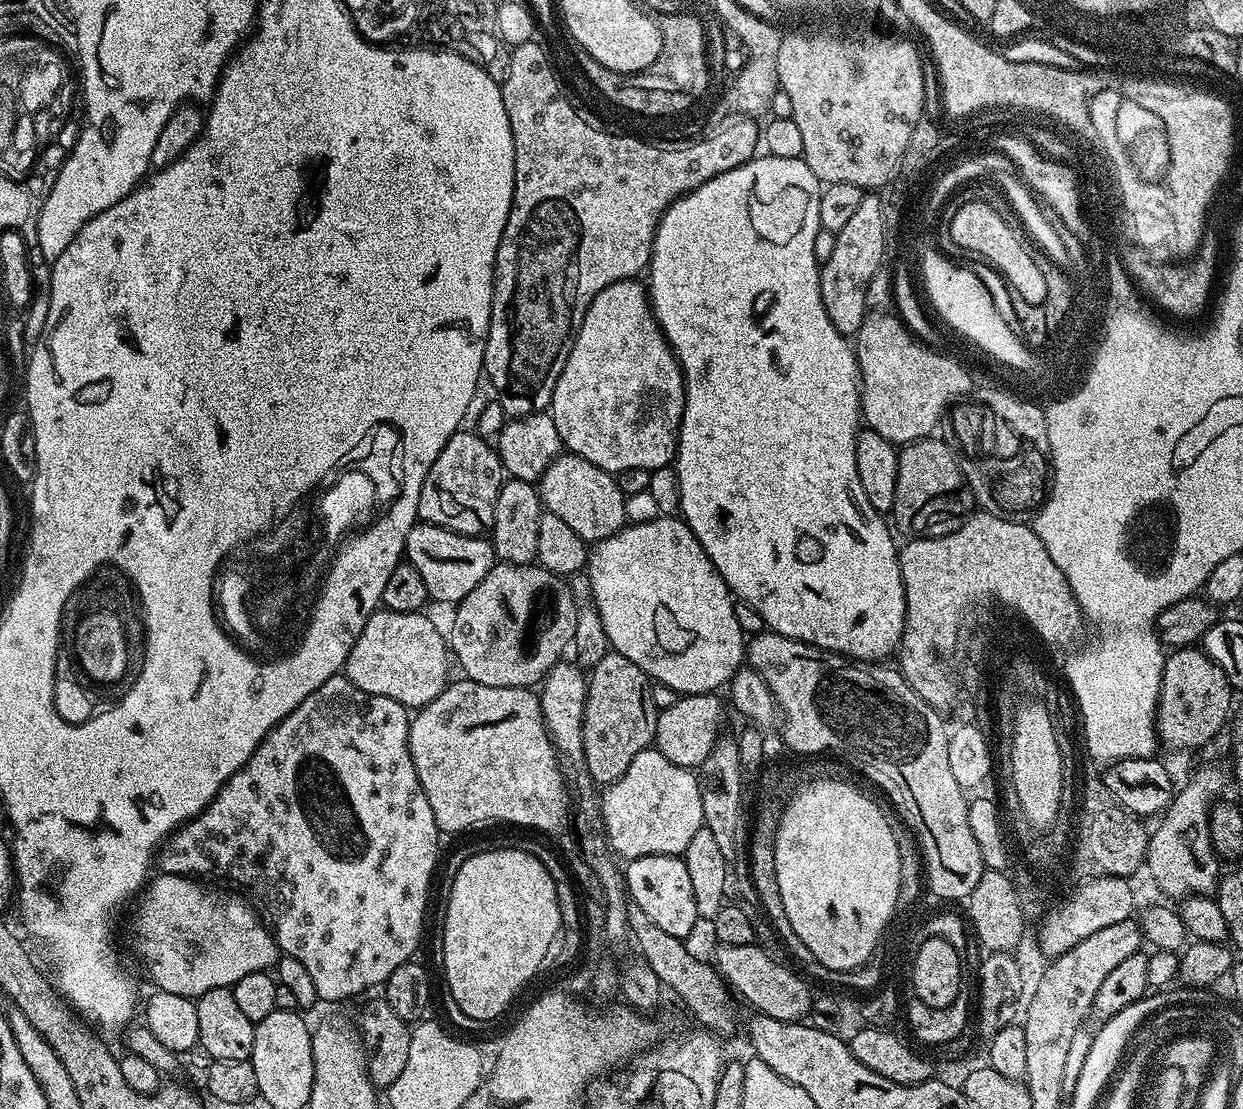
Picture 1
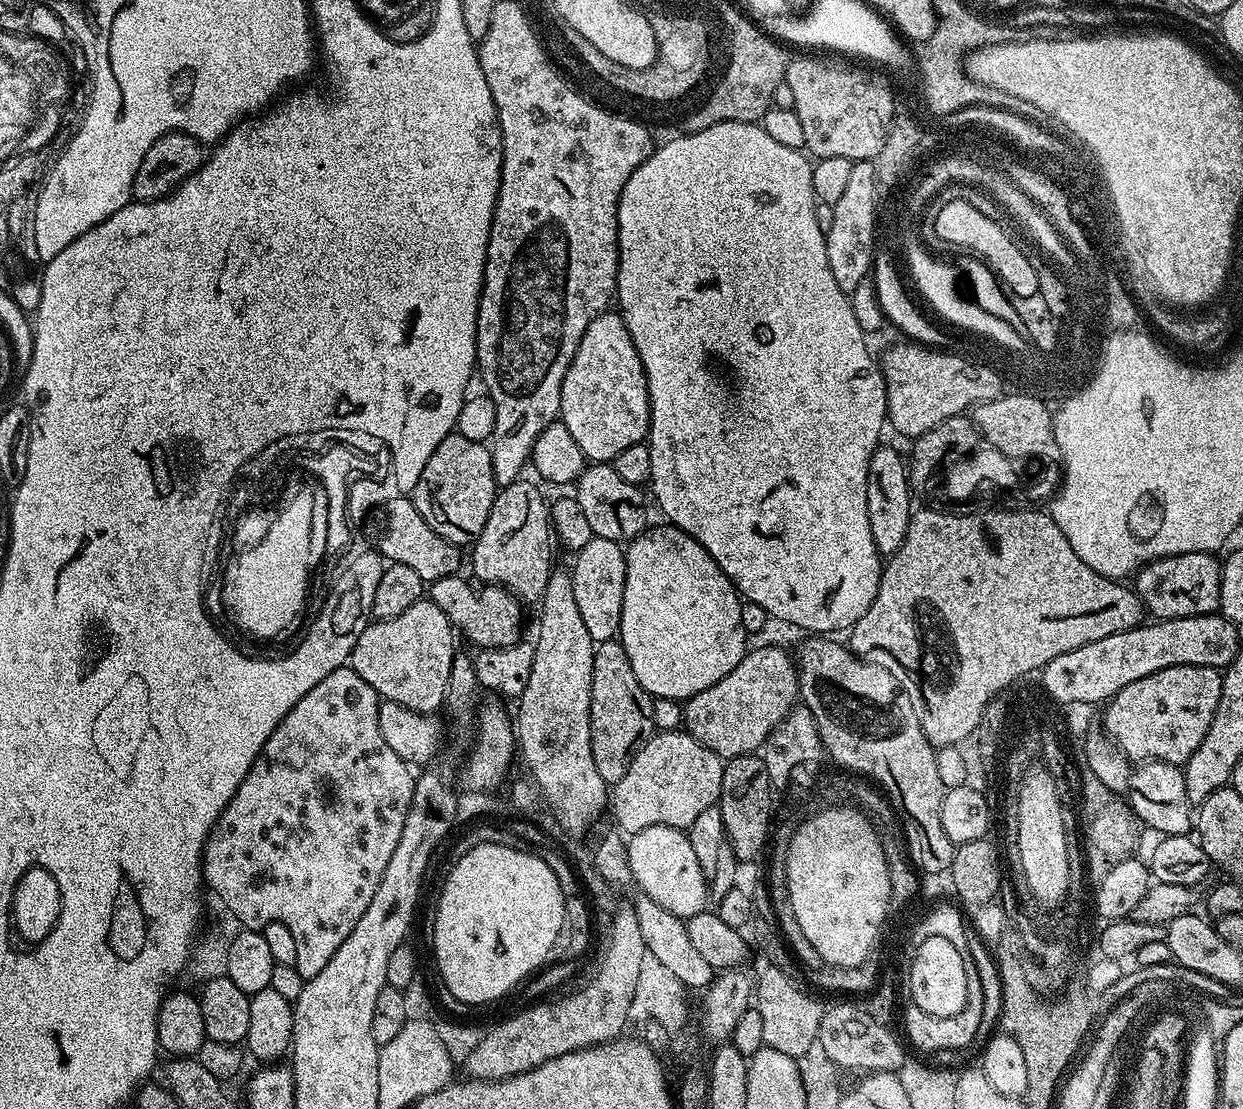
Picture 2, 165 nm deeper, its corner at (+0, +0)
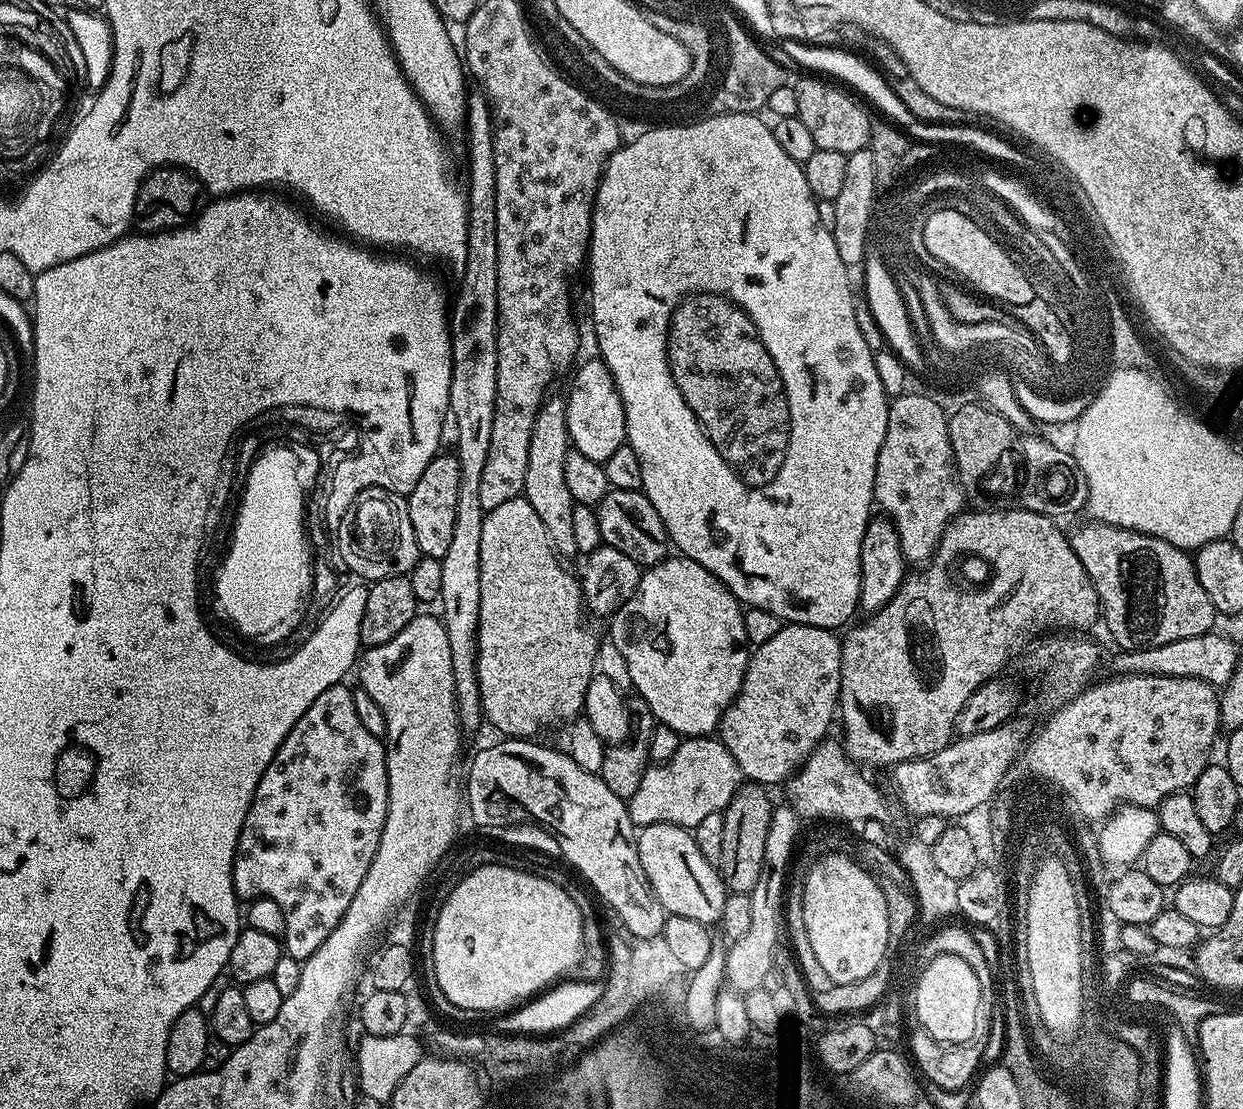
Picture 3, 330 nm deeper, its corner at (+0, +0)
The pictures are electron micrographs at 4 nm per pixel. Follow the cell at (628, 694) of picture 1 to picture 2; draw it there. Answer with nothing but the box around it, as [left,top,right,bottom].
[590,638,654,786]

